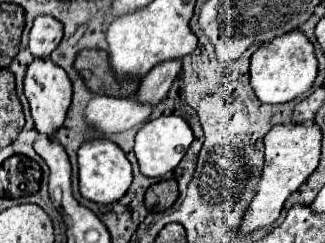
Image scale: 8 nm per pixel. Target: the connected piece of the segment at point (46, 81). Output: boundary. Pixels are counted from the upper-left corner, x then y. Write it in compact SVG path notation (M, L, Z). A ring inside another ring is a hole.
M34 60L28 66L26 72L26 80L24 80L24 94L30 102L30 110L32 110L32 118L36 124L36 130L48 138L54 138L54 134L62 128L64 120L66 120L66 112L70 108L72 102L72 82L68 78L68 74L54 64L52 60Z

